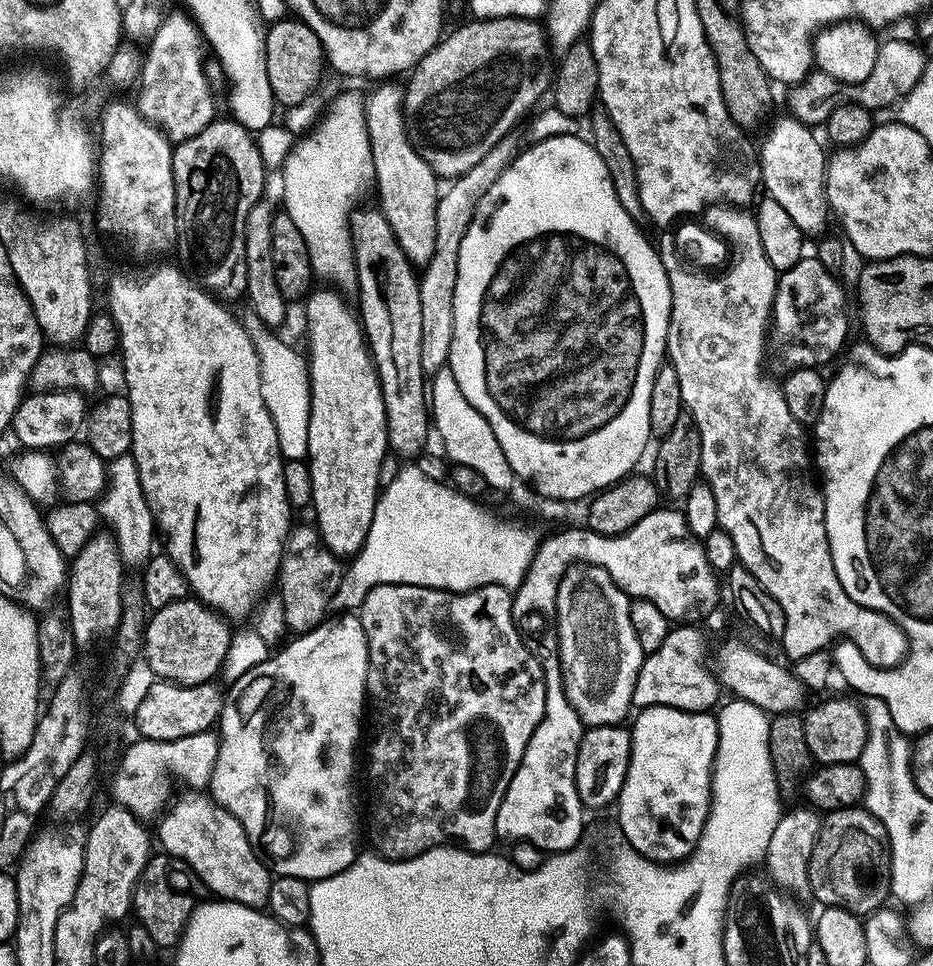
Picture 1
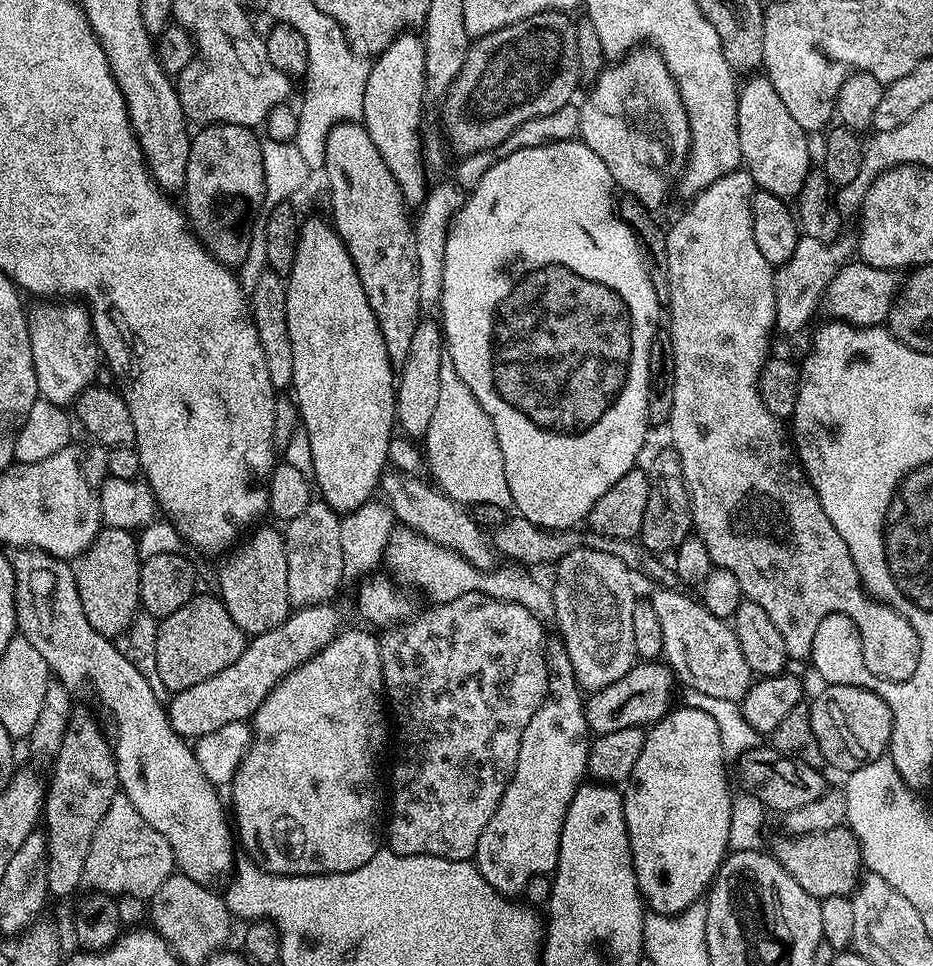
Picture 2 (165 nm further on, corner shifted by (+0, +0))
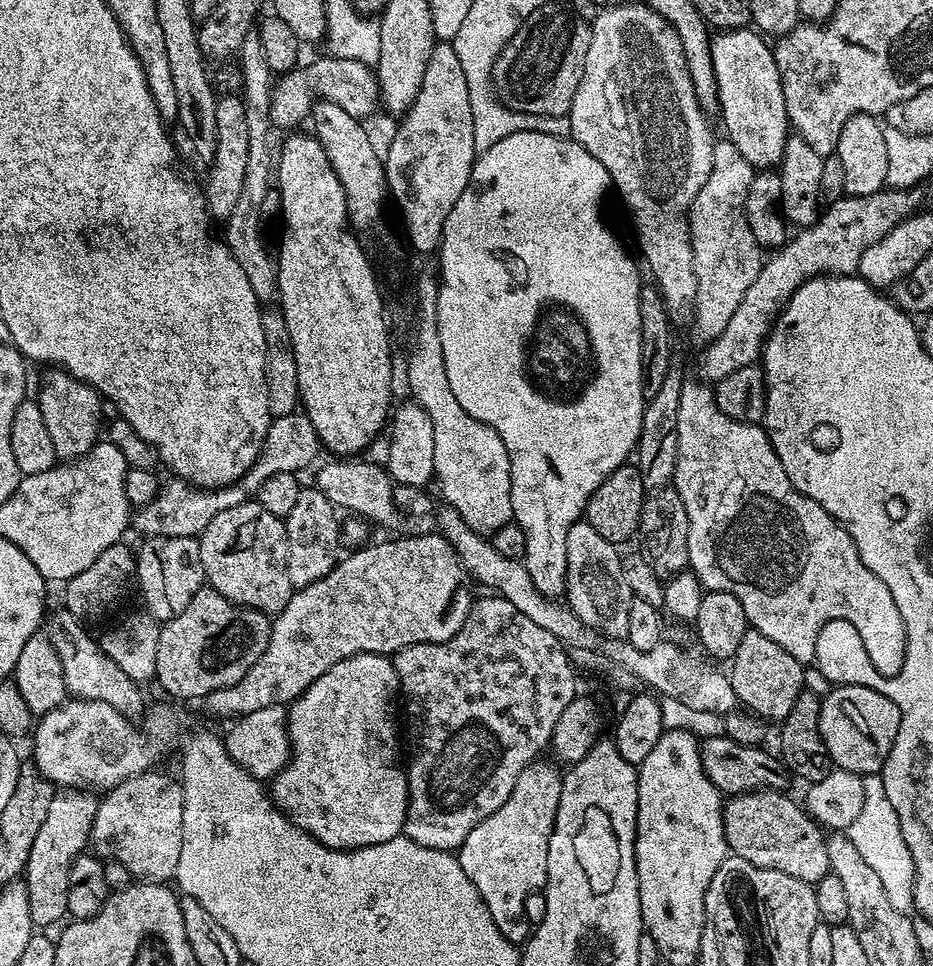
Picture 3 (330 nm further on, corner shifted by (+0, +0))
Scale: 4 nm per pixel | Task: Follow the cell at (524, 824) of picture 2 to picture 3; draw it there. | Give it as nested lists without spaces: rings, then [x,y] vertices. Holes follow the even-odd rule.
[[[544,758],[528,764],[526,770],[518,774],[510,798],[506,798],[494,814],[478,822],[458,850],[462,870],[466,870],[466,878],[474,882],[482,902],[486,902],[494,926],[517,946],[523,945],[530,935],[523,903],[528,895],[541,891],[548,882],[548,843],[556,825],[564,785],[561,769],[552,764],[547,764]]]

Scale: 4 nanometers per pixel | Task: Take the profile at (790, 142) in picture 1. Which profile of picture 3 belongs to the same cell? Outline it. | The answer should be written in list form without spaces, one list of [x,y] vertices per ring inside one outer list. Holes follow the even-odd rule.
[[[751,27],[721,31],[711,37],[719,111],[724,112],[727,139],[756,170],[772,170],[786,150],[790,125],[782,94],[780,71],[769,41]]]

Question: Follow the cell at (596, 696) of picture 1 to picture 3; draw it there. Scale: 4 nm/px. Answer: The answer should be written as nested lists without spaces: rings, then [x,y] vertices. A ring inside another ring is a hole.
[[[577,522],[570,526],[566,534],[566,603],[576,617],[586,622],[586,626],[598,630],[610,640],[627,637],[626,622],[633,598],[630,586],[626,586],[626,577],[622,574],[620,558],[617,545],[606,542],[606,538],[602,538],[594,526],[587,522]]]

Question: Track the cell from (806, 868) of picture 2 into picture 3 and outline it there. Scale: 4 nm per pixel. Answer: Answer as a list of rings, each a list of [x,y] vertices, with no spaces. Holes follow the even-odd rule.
[[[761,790],[725,799],[724,837],[731,855],[815,886],[823,876],[829,875],[832,866],[825,829],[784,794],[780,790]]]

